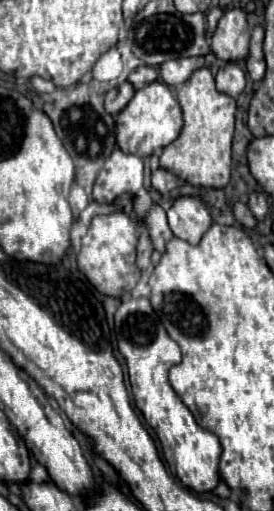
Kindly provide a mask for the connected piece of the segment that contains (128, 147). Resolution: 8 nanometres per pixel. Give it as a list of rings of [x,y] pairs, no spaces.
[[[152,82],[136,90],[134,98],[116,118],[116,142],[122,152],[146,158],[156,150],[168,146],[178,138],[182,130],[182,112],[178,100],[172,96],[164,82]]]

